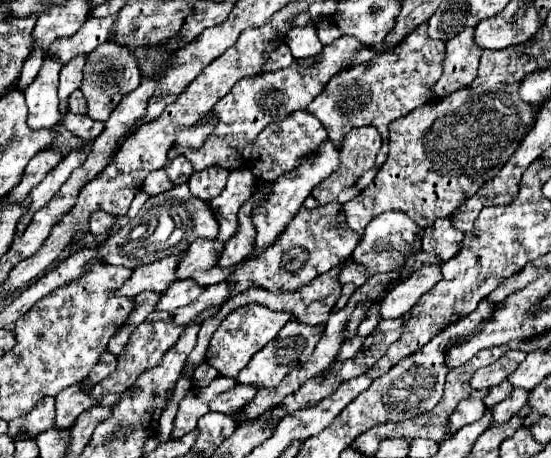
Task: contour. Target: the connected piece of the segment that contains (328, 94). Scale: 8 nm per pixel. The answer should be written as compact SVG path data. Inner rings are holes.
M421 24L411 32L395 50L383 52L373 60L347 68L341 74L331 78L325 90L307 106L307 112L321 120L329 140L337 150L351 128L375 126L383 138L383 148L377 156L377 166L381 168L387 160L387 126L391 120L407 116L411 110L429 102L433 96L433 84L441 78L445 56L445 42L431 40L427 36L427 24Z

